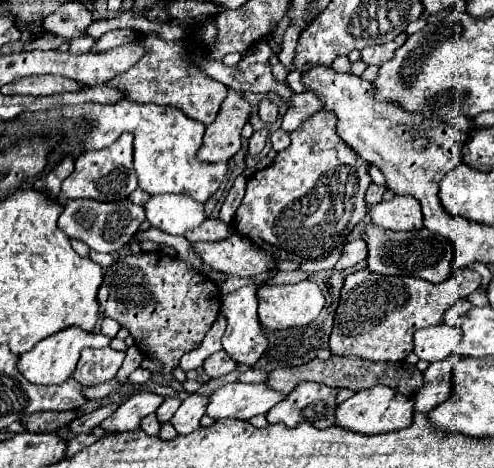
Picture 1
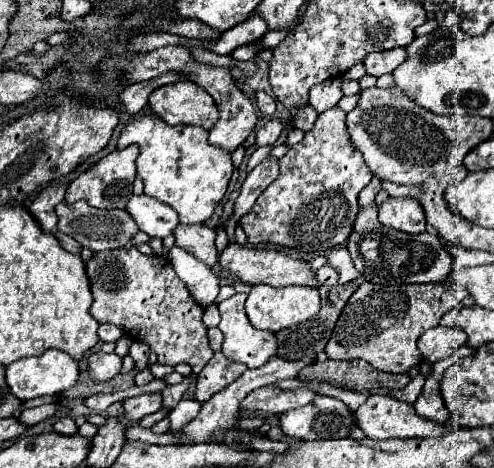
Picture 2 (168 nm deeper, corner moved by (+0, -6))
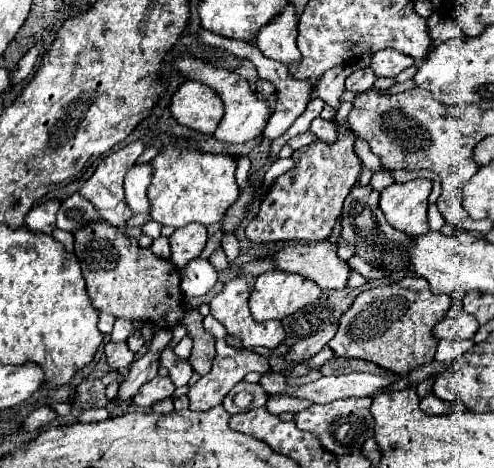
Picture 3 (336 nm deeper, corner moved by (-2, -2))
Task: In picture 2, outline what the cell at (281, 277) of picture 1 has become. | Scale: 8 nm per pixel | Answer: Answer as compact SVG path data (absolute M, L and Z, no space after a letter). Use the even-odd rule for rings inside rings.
M322 266L320 270L316 270L316 282L318 282L318 286L336 284L338 282L338 272L330 266Z

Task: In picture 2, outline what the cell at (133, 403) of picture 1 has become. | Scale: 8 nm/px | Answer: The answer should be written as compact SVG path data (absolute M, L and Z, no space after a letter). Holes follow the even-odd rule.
M142 394L136 398L128 398L124 400L124 418L126 420L134 420L138 422L140 418L158 412L162 408L162 396L156 394Z

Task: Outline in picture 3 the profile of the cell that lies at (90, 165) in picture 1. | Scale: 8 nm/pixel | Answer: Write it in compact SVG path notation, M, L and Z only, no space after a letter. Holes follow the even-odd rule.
M138 140L138 142L132 142L116 152L112 152L110 156L102 158L96 172L86 180L86 184L80 188L80 196L86 198L100 214L106 222L110 222L112 226L116 228L124 228L126 222L134 216L132 210L126 206L126 200L124 200L124 190L122 190L122 182L124 182L124 174L136 164L138 156L144 152L144 144Z

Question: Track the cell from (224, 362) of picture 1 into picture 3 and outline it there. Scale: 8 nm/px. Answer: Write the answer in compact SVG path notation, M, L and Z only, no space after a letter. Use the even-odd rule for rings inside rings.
M224 338L216 340L216 352L218 356L214 358L214 366L210 370L210 374L202 376L188 392L188 398L190 398L190 410L210 410L214 406L218 406L224 396L230 392L230 388L234 384L238 384L248 372L260 372L260 374L266 374L270 370L270 364L264 356L256 354L256 352L250 352L250 350L236 350L232 346L228 346L224 342Z

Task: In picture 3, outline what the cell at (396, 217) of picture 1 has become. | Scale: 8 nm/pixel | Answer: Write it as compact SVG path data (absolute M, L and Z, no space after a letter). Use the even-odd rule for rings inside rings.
M418 178L404 184L390 184L380 192L380 208L386 222L408 236L422 236L428 228L428 194L432 182L428 178Z

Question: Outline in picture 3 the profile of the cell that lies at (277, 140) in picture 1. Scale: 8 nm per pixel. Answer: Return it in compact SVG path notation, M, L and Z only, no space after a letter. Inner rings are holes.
M308 130L304 133L301 133L291 138L287 142L287 144L290 145L293 148L293 150L297 150L311 144L312 142L316 140L317 140L317 137L310 130Z

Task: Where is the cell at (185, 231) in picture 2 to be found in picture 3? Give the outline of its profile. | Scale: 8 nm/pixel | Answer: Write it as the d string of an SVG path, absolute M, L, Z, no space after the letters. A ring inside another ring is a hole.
M188 224L184 228L176 228L176 232L168 238L172 250L170 260L178 268L184 268L186 262L194 260L202 252L206 238L206 226L202 224Z

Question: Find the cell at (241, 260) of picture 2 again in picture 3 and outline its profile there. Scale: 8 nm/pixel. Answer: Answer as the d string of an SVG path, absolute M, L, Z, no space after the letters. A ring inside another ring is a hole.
M312 242L302 246L290 246L272 256L278 270L302 274L312 278L320 288L340 290L350 278L348 262L336 256L336 246L332 242Z

